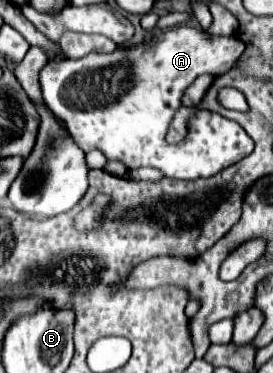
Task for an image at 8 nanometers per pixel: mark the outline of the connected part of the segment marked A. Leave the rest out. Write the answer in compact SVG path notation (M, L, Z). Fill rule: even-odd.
M175 27L151 37L149 41L131 47L117 47L113 53L107 55L89 53L81 59L51 59L39 73L41 91L49 109L69 127L69 133L83 151L89 153L93 149L99 149L107 155L107 159L119 159L129 169L155 167L171 179L208 178L245 159L253 151L253 139L245 133L245 129L239 123L221 117L219 113L203 109L197 111L189 121L189 135L181 143L167 144L165 135L169 123L173 121L173 115L183 105L181 97L185 89L203 73L217 75L229 71L243 51L245 43L237 37L217 37L191 27Z

